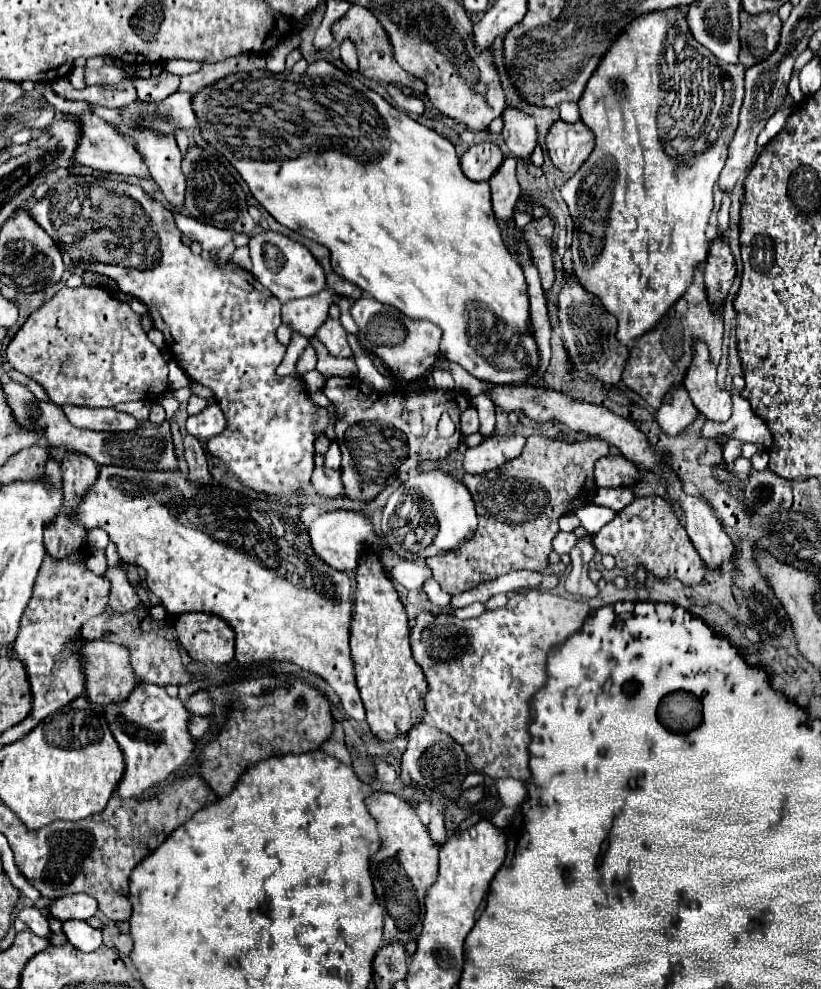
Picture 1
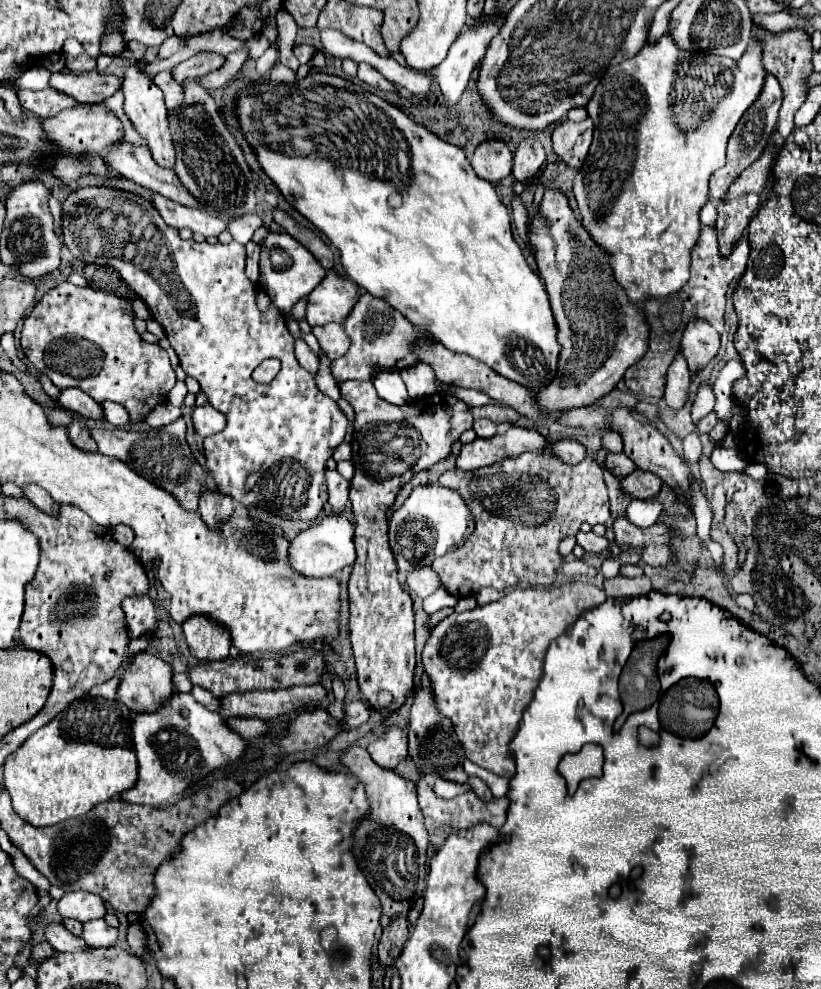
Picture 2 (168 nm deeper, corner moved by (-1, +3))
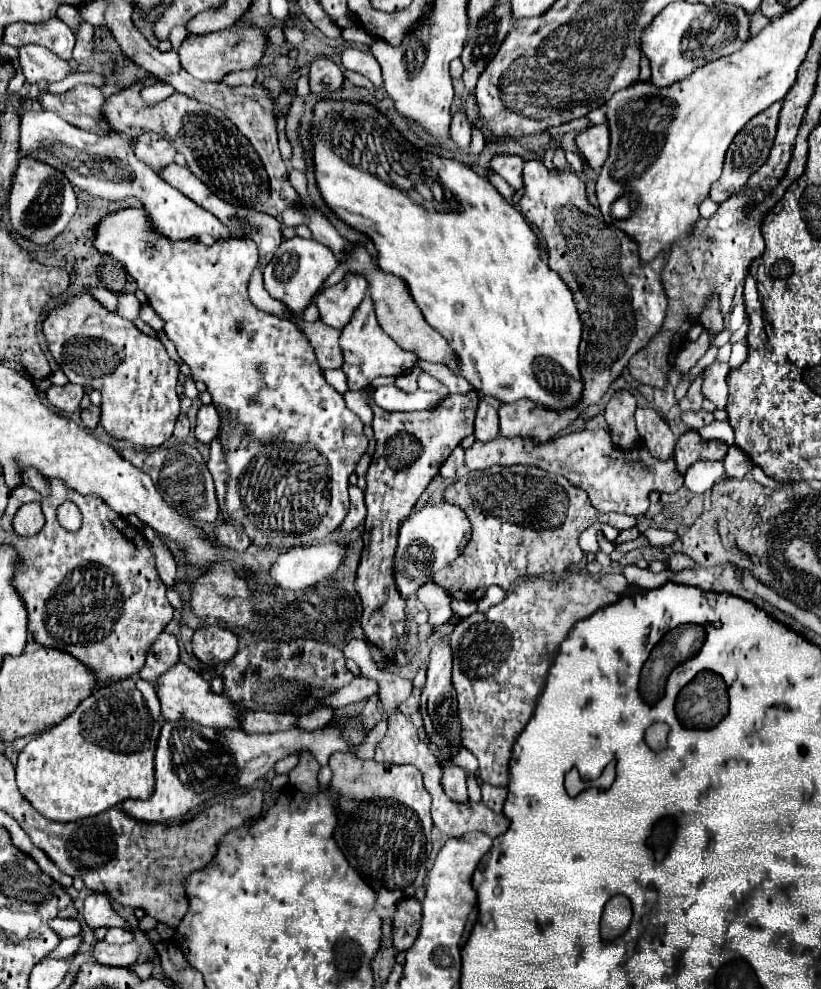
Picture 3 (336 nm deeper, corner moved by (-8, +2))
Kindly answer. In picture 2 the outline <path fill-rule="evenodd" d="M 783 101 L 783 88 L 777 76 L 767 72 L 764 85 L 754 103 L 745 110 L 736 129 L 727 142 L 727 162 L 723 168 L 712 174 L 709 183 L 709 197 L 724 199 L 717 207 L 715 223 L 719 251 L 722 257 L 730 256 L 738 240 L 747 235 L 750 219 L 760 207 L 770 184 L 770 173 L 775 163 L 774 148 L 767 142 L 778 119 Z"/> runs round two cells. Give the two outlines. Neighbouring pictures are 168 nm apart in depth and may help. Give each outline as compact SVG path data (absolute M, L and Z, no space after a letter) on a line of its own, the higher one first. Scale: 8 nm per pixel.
M767 72L760 94L754 99L754 103L745 110L742 118L738 121L738 125L736 125L736 129L728 139L727 162L723 168L716 170L712 174L709 183L709 197L722 199L728 189L730 189L730 185L738 179L741 172L744 172L748 167L752 167L752 164L755 164L756 160L760 159L764 149L769 147L767 140L772 131L775 130L782 101L783 88L780 85L780 81L776 75Z
M769 146L767 149L764 149L760 159L756 160L752 167L748 167L744 172L741 172L738 179L730 185L730 189L723 197L724 200L717 207L715 227L719 251L722 257L730 256L736 242L741 240L744 235L747 235L750 219L753 218L756 209L760 207L765 191L770 184L770 173L773 163L775 163L775 151L773 147Z

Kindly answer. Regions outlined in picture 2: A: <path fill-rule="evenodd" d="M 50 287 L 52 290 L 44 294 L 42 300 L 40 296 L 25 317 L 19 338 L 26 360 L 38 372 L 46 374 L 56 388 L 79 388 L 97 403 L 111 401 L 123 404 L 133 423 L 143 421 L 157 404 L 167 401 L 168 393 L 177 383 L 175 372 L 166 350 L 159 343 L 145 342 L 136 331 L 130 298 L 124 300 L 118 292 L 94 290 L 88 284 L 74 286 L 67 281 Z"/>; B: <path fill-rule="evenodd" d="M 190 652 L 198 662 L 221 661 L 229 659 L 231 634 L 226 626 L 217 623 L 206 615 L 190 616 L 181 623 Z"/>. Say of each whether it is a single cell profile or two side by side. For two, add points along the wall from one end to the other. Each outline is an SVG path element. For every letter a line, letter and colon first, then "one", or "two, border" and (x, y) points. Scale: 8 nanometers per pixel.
A: one
B: one

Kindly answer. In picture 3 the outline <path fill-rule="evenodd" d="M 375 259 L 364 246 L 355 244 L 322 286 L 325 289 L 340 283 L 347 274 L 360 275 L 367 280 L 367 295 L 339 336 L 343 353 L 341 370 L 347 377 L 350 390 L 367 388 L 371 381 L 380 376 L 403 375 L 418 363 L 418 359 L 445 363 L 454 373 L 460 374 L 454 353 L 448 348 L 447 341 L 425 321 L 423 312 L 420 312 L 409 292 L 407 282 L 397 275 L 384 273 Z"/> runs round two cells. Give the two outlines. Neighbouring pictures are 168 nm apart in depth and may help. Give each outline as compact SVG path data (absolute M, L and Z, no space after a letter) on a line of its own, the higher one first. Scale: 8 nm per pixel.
M355 244L350 248L350 252L348 252L344 261L338 262L338 267L325 280L322 289L340 283L347 274L363 276L367 280L367 295L370 296L372 303L374 303L374 313L383 331L388 333L391 339L400 345L402 349L413 352L418 359L433 363L445 363L454 373L460 374L456 366L454 353L448 348L447 341L425 321L423 312L420 312L419 306L415 304L415 300L413 300L413 296L409 292L407 282L402 277L397 277L397 275L384 273L375 259L376 257L368 253L364 246Z
M369 295L363 298L361 305L354 311L354 317L341 330L339 345L343 353L341 370L345 373L352 391L367 388L371 381L380 376L403 375L418 363L418 357L413 352L402 349L380 327L374 313L374 303Z

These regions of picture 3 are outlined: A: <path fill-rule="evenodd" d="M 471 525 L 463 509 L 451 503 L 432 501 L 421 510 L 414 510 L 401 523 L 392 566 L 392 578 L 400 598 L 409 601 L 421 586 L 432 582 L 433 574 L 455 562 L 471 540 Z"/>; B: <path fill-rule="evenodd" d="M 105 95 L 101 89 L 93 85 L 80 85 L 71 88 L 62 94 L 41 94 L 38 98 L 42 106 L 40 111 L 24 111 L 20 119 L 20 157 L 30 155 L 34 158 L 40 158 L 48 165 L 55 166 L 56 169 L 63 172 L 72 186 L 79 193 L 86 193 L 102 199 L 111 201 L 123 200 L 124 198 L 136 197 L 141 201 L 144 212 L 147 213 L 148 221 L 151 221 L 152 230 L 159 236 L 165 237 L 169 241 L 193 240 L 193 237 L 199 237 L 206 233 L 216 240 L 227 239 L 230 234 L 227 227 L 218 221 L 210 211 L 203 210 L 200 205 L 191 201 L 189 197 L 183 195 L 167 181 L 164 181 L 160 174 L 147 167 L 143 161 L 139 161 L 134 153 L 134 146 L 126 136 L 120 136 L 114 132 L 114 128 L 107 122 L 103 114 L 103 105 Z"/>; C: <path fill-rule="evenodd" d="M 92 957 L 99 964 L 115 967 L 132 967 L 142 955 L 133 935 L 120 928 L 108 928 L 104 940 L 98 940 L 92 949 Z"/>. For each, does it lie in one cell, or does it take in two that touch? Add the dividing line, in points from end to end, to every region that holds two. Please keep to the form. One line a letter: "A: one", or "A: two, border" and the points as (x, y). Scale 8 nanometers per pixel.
A: one
B: two, border (42, 110), (51, 110), (71, 124), (89, 132), (103, 136), (115, 133)
C: two, border (103, 940), (107, 943), (117, 944), (132, 941)

